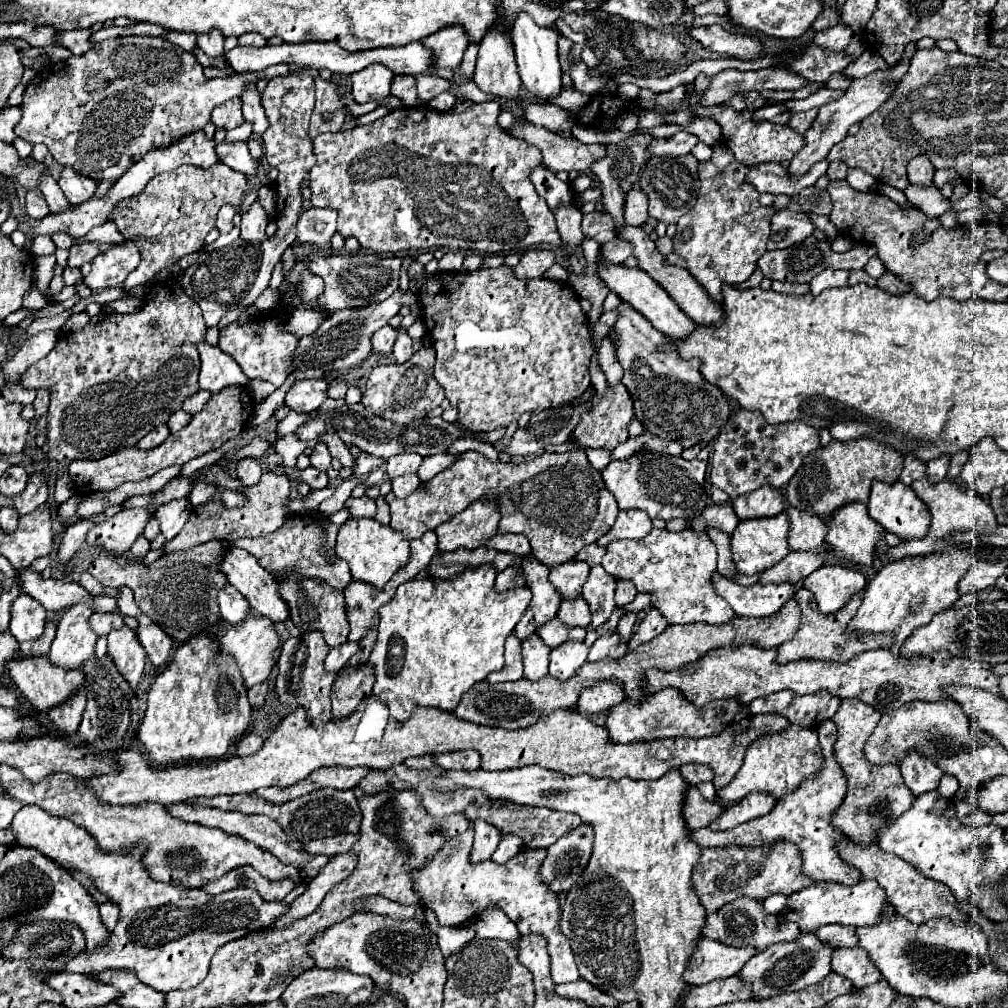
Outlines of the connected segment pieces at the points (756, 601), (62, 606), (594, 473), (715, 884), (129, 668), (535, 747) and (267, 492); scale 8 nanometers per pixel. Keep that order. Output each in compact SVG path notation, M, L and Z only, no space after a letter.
M720 572L712 574L712 586L732 606L736 616L746 618L774 616L794 594L792 584L740 586L722 576Z
M30 568L24 572L18 572L18 578L22 582L22 590L26 594L30 594L32 598L36 598L50 612L66 612L68 608L72 608L76 604L84 604L92 612L104 612L104 614L120 612L116 606L116 598L112 598L112 596L98 598L76 582L56 580L56 578L42 580L40 574L32 572Z
M576 448L570 452L562 452L562 454L544 452L536 458L524 460L520 464L490 462L480 452L464 452L448 470L436 474L430 482L420 484L408 498L392 500L390 502L390 512L392 512L390 526L394 530L398 530L406 540L414 540L414 538L420 538L424 532L434 530L438 524L454 518L456 514L460 514L464 508L468 508L476 500L498 502L498 510L502 516L500 524L498 524L498 534L524 532L530 540L532 556L550 568L558 566L562 562L574 560L576 554L584 546L594 544L602 534L606 534L614 526L616 514L618 514L614 496L606 490L600 472L588 464L584 448Z
M790 842L782 846L758 846L758 850L738 850L738 846L726 846L718 850L702 850L698 864L692 870L692 888L706 910L706 916L720 910L726 902L734 902L742 896L754 900L766 900L770 894L792 894L814 882L802 878L798 866L798 850Z
M130 628L112 630L108 634L108 656L112 658L118 672L126 678L132 690L136 690L146 662L146 652Z
M374 696L368 698L358 710L354 710L354 716L348 720L338 720L338 722L328 722L326 726L310 726L306 722L304 710L298 708L292 714L288 714L280 726L266 738L262 750L258 754L252 754L250 758L238 758L232 756L222 762L210 762L210 766L168 766L166 770L154 770L146 758L142 758L142 752L136 750L122 750L114 756L114 774L102 774L102 776L92 776L86 778L84 784L96 794L96 798L102 804L110 806L144 806L150 802L158 802L162 806L170 806L176 802L184 802L186 798L196 798L196 796L218 796L218 794L250 794L256 788L262 786L292 786L306 776L310 776L314 770L324 768L324 766L344 766L344 768L378 768L378 770L388 770L392 766L404 764L406 758L410 756L426 756L426 754L440 754L440 752L456 752L456 750L478 750L482 756L482 768L484 770L502 770L502 768L518 768L526 764L538 764L548 770L556 770L568 776L578 776L578 774L588 774L592 778L622 778L628 776L632 780L656 780L664 776L672 768L680 768L686 762L694 764L704 764L714 772L714 788L720 790L732 782L736 772L742 766L742 754L744 748L756 742L760 736L774 734L774 732L784 732L790 730L788 718L780 714L752 714L746 716L742 722L730 726L726 734L718 734L718 738L666 738L662 742L630 742L630 744L614 744L608 736L608 730L602 726L596 726L590 722L586 716L580 712L572 710L554 710L550 714L544 714L534 726L522 728L522 730L504 730L504 728L492 728L492 726L480 726L480 724L470 724L466 720L456 718L454 714L438 708L422 708L416 710L406 722L390 722L388 724L389 709L386 705L378 702Z
M264 472L256 486L250 486L242 492L248 496L248 502L240 510L222 510L222 506L218 506L218 502L212 502L210 506L194 508L188 522L184 524L182 532L164 544L164 554L190 550L190 548L204 544L208 540L214 540L214 538L236 540L236 538L244 538L244 536L266 536L266 534L274 532L278 526L282 526L286 514L290 512L288 510L290 478L286 474Z

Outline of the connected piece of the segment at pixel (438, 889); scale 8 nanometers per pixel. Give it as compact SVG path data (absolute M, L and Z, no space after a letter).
M468 828L464 834L446 838L444 846L436 852L436 856L428 858L422 868L410 872L410 880L420 902L436 914L440 926L458 926L472 916L480 916L488 906L498 906L516 926L522 936L526 934L542 934L548 942L552 980L556 984L574 982L580 978L574 954L570 950L570 942L560 932L560 904L558 896L548 890L544 882L540 882L536 870L544 850L522 850L518 856L508 860L506 864L496 864L492 860L472 864L470 862L470 846L472 846L474 830Z

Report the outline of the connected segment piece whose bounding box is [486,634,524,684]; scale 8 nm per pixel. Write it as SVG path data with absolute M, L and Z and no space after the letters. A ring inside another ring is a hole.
M514 634L506 640L506 664L500 672L492 672L488 674L486 682L496 684L496 682L508 682L508 680L520 680L524 676L522 672L522 656L520 656L520 642L518 638L514 638Z

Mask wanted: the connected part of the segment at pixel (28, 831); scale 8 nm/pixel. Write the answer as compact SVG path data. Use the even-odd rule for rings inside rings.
M24 806L14 816L10 830L14 834L14 844L36 846L66 870L86 874L94 886L120 908L120 918L110 936L110 944L98 948L92 956L82 954L70 960L66 972L86 974L102 972L104 968L128 968L158 992L190 990L206 978L216 948L234 938L242 938L248 932L270 928L274 920L284 916L290 908L284 902L266 902L250 888L236 888L210 896L202 888L190 890L154 882L140 862L146 844L138 844L136 848L118 854L102 854L94 848L94 838L80 826L74 826L66 818L46 814L36 806Z

